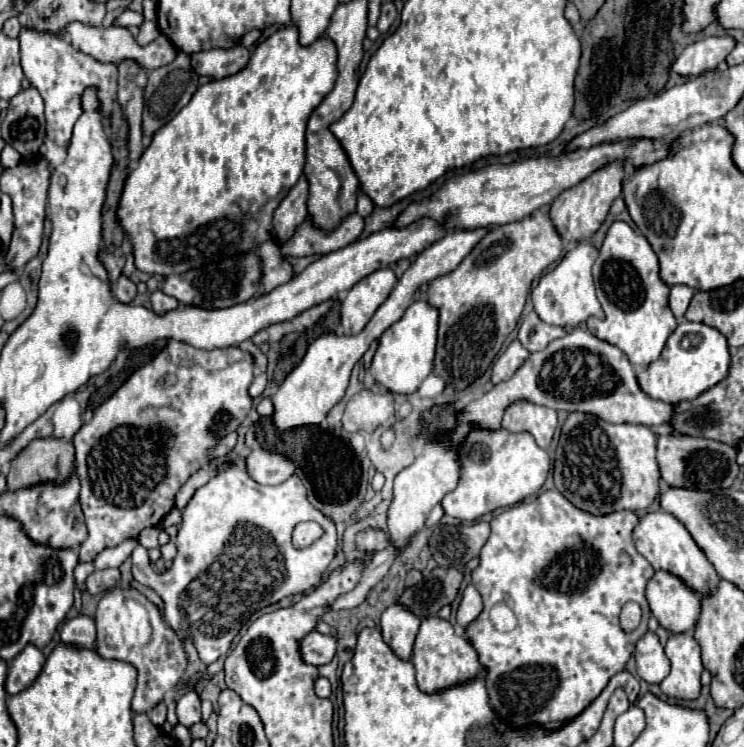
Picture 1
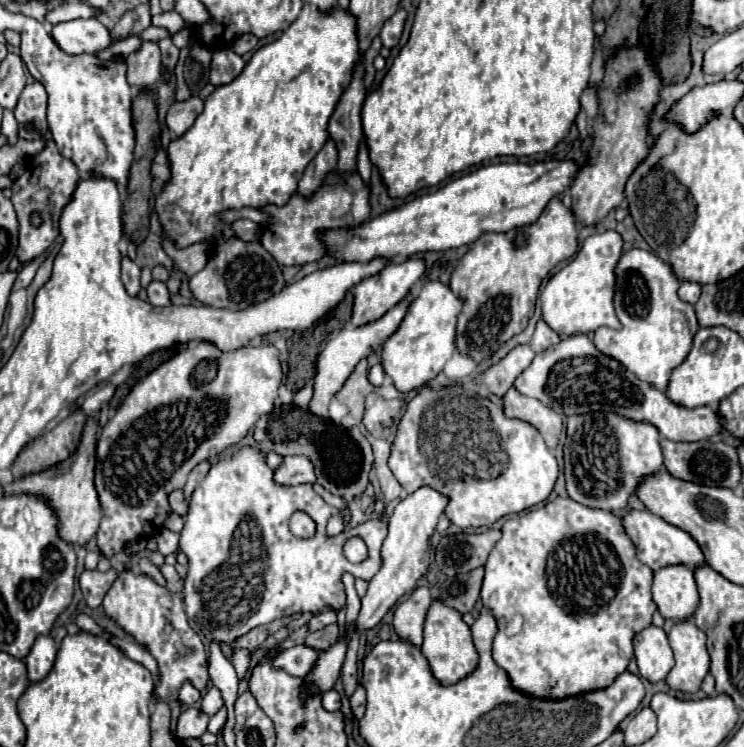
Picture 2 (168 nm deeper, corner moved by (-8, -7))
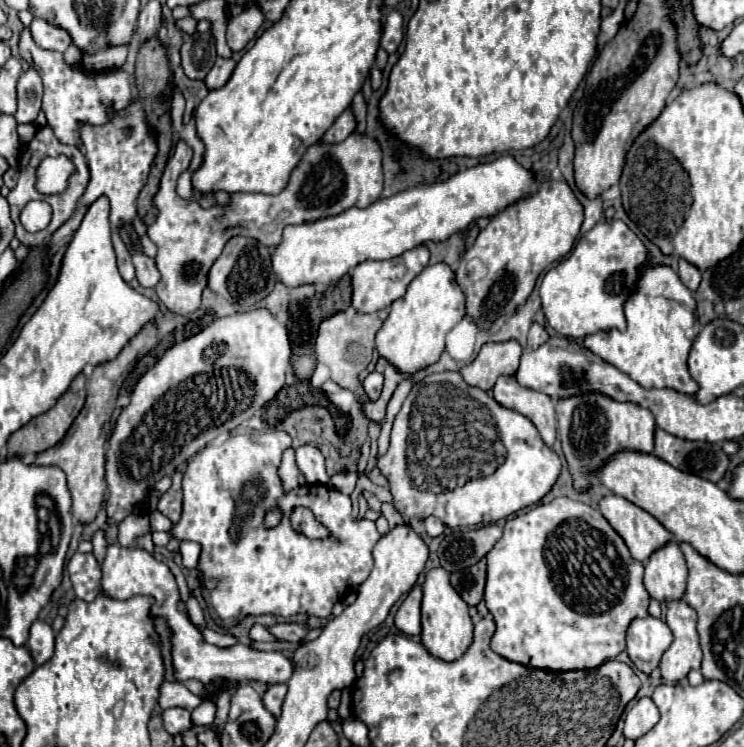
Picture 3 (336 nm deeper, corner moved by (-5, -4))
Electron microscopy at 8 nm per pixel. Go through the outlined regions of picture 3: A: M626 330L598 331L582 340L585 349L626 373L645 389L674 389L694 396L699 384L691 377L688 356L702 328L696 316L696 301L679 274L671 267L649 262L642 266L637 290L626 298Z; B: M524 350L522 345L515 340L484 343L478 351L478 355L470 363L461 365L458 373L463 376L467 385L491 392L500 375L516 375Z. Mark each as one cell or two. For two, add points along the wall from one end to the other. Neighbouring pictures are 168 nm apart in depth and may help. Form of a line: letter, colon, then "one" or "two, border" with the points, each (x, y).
A: one
B: one

